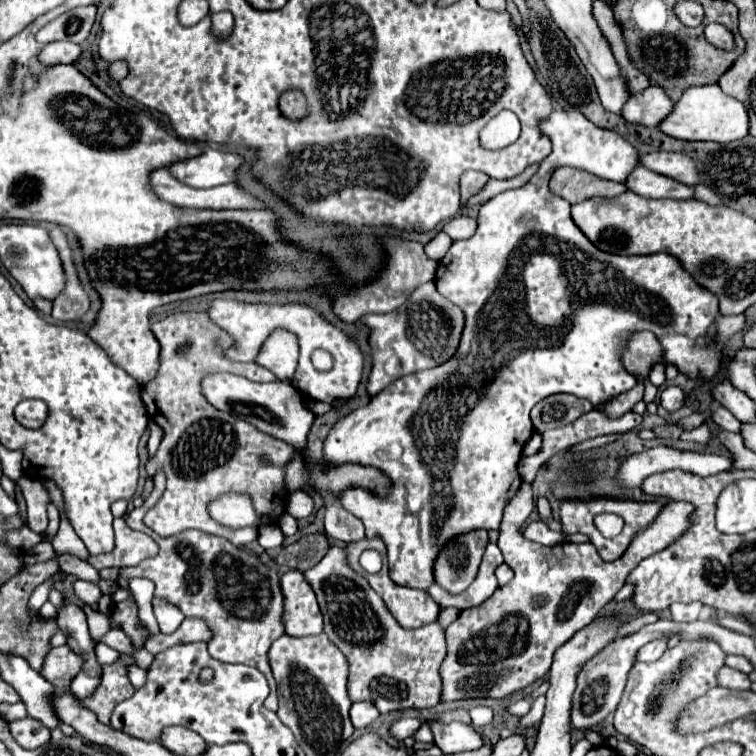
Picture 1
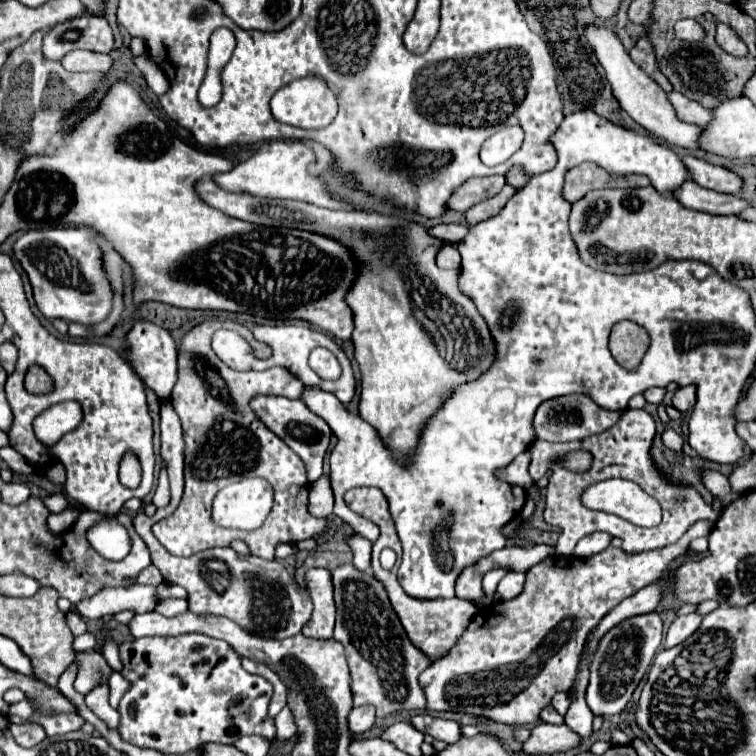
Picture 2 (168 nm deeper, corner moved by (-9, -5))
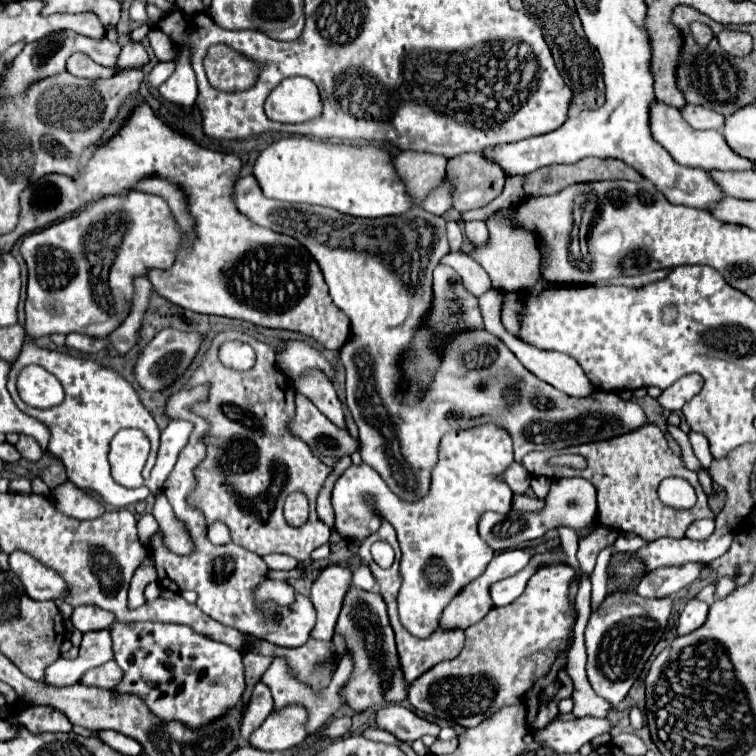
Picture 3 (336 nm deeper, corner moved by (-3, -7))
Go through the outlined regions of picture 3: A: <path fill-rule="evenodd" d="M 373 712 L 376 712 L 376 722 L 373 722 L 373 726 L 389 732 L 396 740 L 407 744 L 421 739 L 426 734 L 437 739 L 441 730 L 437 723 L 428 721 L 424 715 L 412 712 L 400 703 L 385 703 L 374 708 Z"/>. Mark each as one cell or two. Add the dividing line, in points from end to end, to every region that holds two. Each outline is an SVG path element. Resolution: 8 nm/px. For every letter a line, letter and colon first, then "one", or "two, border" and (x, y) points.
A: one

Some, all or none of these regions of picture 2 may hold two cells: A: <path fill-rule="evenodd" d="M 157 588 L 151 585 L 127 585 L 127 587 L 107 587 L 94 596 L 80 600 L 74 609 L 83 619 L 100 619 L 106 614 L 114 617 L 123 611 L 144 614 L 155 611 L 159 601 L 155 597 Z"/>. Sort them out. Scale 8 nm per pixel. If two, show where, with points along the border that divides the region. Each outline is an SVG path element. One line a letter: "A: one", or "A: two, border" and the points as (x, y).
A: one

